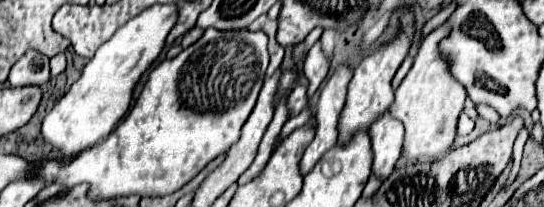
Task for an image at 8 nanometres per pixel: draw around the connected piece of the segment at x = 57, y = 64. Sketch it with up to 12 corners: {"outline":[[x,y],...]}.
{"outline":[[65,53],[50,59],[51,77],[56,77],[66,68]]}

